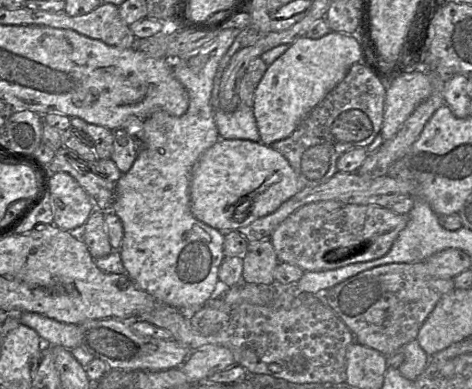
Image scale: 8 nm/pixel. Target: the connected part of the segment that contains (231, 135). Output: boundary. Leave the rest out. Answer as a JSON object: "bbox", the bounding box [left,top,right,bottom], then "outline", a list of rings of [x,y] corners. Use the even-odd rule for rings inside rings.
{"bbox":[215,99,260,142],"outline":[[[239,99],[239,107],[233,112],[225,112],[221,109],[215,109],[215,123],[217,126],[217,130],[220,138],[229,139],[229,140],[251,140],[253,142],[260,142],[260,135],[258,131],[257,122],[254,116],[253,108],[247,107],[246,105],[240,104]]]}

